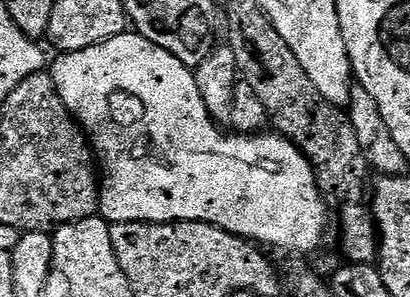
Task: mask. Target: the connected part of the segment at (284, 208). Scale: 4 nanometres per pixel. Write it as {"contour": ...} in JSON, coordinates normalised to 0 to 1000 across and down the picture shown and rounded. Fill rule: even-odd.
{"contour":[[[310,101],[298,121],[283,121],[271,128],[261,141],[249,148],[234,148],[222,155],[212,168],[183,168],[180,175],[154,175],[137,192],[141,202],[124,215],[124,253],[134,276],[134,303],[144,303],[144,330],[154,343],[154,357],[163,357],[163,370],[178,387],[180,404],[198,421],[229,515],[234,549],[241,556],[241,714],[244,724],[254,727],[268,754],[288,754],[290,747],[339,747],[341,741],[356,741],[359,747],[378,747],[380,754],[415,754],[422,741],[483,741],[498,754],[522,754],[534,761],[544,774],[554,774],[563,788],[576,795],[590,795],[595,808],[612,808],[624,815],[629,825],[644,828],[649,838],[656,835],[688,835],[695,848],[773,848],[783,835],[783,818],[793,808],[793,778],[802,768],[802,714],[798,697],[798,677],[790,660],[783,657],[778,626],[773,623],[773,603],[763,582],[763,566],[754,552],[754,539],[746,535],[744,522],[717,492],[712,478],[695,468],[683,451],[629,451],[622,458],[593,458],[585,451],[556,451],[546,458],[541,434],[534,428],[529,407],[515,397],[515,384],[505,370],[505,357],[495,357],[495,330],[485,330],[485,290],[476,276],[471,259],[473,232],[459,229],[437,195],[427,195],[422,175],[407,172],[402,162],[393,162],[385,148],[371,148],[356,125],[341,121],[332,104]]]}

